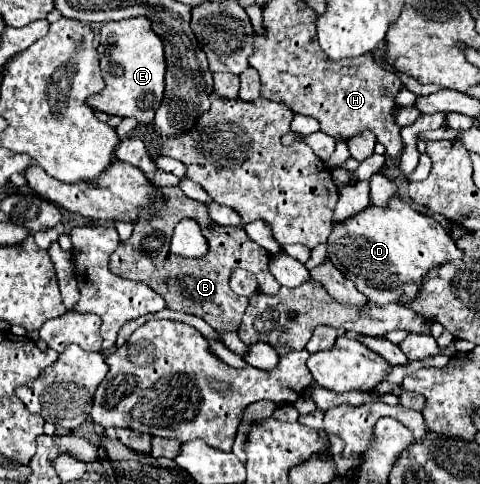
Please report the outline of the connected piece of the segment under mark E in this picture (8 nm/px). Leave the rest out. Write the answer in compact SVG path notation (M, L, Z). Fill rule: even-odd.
M129 18L119 22L107 22L99 34L99 58L101 72L105 78L105 88L93 94L87 104L95 110L107 112L111 116L133 116L141 124L153 120L155 110L163 102L165 92L165 72L167 62L163 56L163 42L153 32L147 18Z

